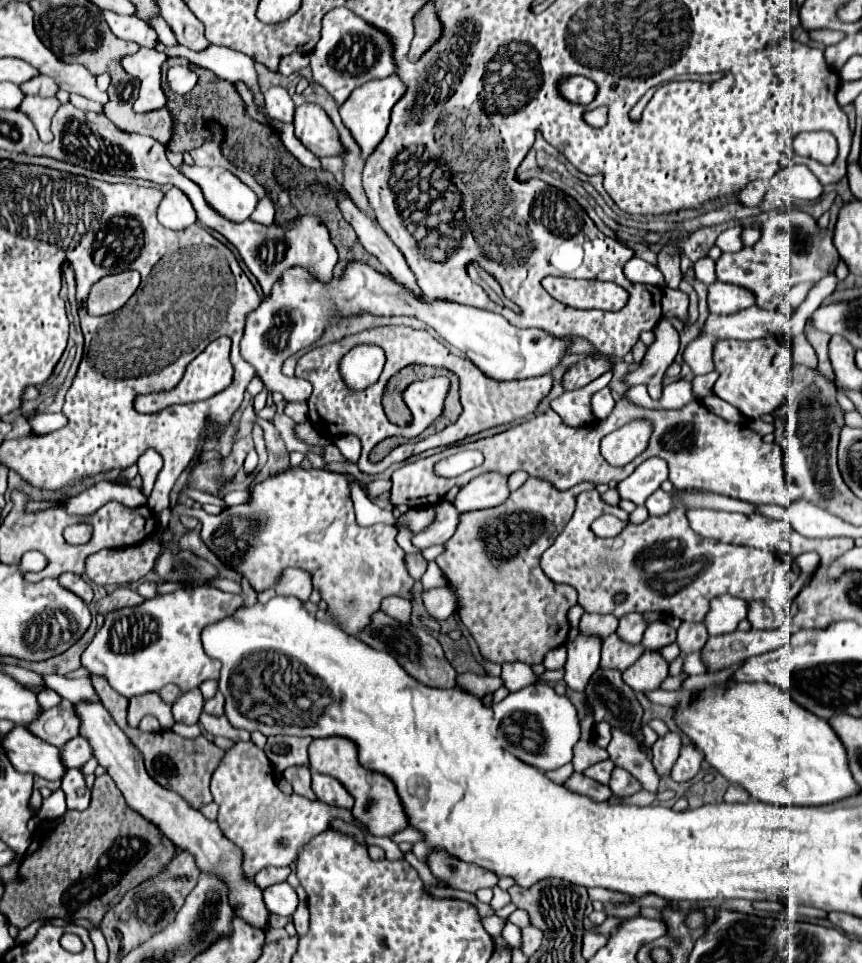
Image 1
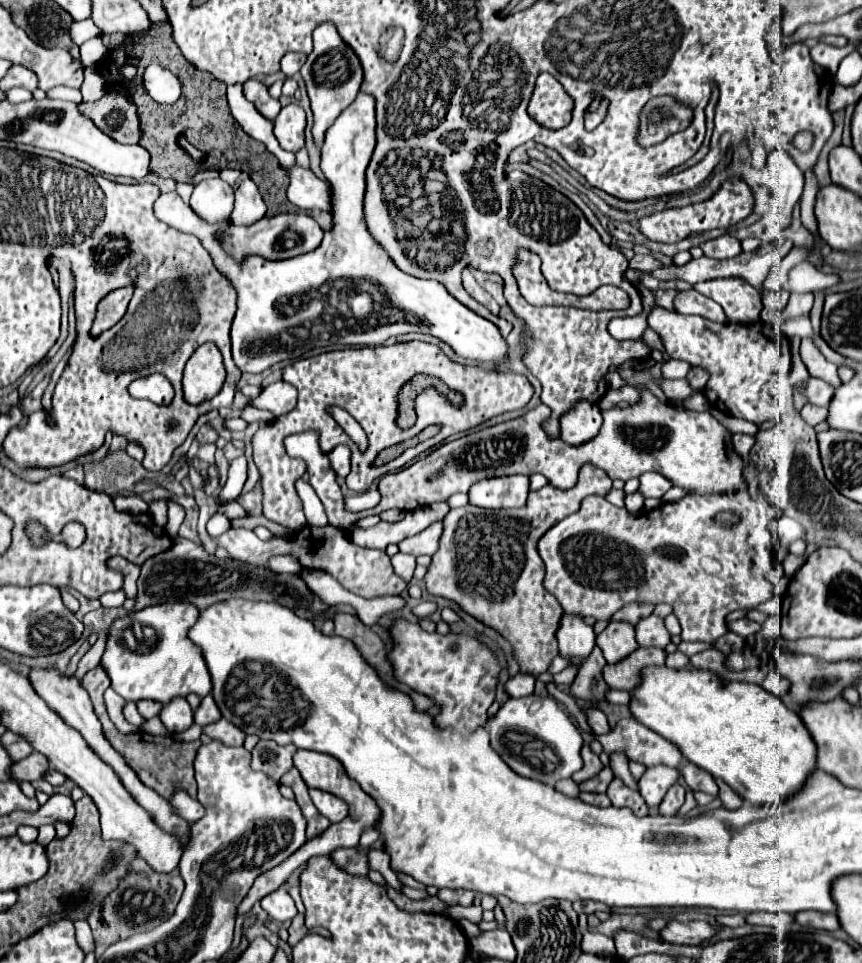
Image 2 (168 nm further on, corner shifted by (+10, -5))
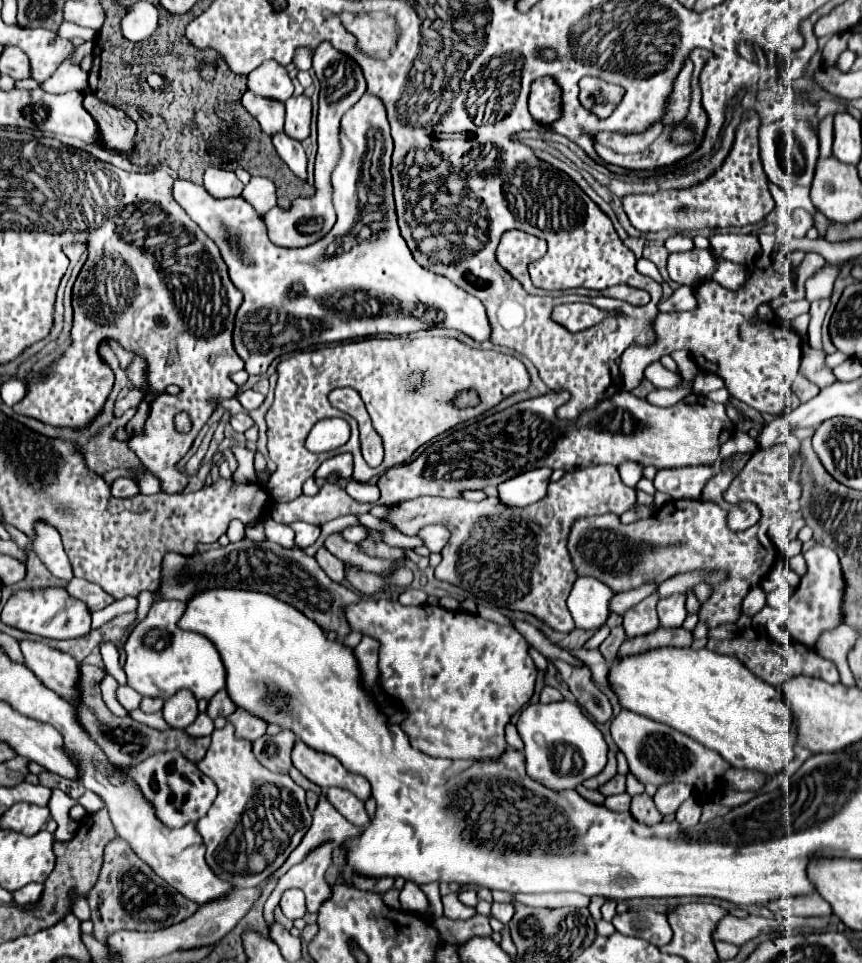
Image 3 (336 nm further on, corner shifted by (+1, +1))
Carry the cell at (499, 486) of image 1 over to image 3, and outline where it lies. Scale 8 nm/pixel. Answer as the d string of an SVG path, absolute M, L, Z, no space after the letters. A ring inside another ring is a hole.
M541 467L499 485L499 499L509 507L525 507L545 497L553 469Z

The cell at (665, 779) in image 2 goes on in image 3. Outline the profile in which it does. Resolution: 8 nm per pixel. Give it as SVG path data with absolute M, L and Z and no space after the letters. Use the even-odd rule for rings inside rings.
M669 783L665 787L661 787L655 795L655 805L659 809L659 813L663 817L673 817L675 809L679 809L679 805L693 795L693 789L683 785L683 783Z

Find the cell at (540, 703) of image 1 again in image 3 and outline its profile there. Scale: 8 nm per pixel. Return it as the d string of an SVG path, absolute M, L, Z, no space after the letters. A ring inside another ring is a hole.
M569 701L559 703L537 703L523 709L519 723L519 735L525 743L525 759L527 759L527 775L533 781L539 781L547 789L565 791L575 789L583 781L595 777L607 765L607 743L601 731L587 719L579 705Z

